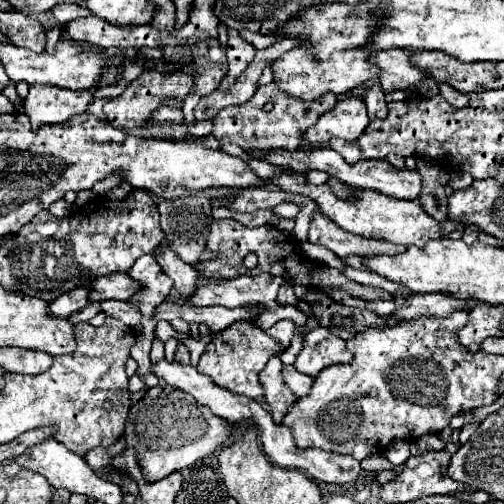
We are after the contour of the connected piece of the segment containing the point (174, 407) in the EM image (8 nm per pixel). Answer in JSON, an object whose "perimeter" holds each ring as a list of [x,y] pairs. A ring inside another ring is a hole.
{"perimeter":[[[174,389],[160,397],[144,395],[136,405],[132,405],[126,427],[120,433],[118,441],[124,441],[126,449],[136,451],[136,461],[142,469],[144,481],[154,483],[208,457],[216,447],[232,437],[232,431],[234,427],[226,419],[214,415],[208,407],[200,405],[186,391]]]}

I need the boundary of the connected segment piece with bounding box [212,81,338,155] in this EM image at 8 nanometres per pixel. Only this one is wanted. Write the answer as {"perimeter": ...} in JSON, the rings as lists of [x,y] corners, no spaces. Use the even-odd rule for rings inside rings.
{"perimeter":[[[272,81],[268,85],[258,87],[256,95],[244,103],[244,105],[232,105],[222,109],[214,117],[214,129],[212,135],[216,137],[218,143],[236,143],[238,147],[244,149],[244,153],[252,155],[254,151],[274,151],[274,149],[284,149],[284,151],[298,151],[304,141],[304,131],[316,123],[316,119],[324,113],[330,111],[338,101],[336,93],[324,93],[322,97],[314,101],[304,101],[298,97],[290,97],[284,91],[280,91],[278,83]],[[266,101],[274,101],[274,107],[270,111],[264,109]]]}

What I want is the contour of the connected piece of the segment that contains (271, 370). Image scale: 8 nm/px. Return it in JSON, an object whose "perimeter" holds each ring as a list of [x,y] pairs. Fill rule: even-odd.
{"perimeter":[[[272,355],[270,361],[266,363],[266,367],[258,373],[262,389],[264,389],[264,399],[270,407],[272,417],[276,419],[276,423],[280,423],[280,419],[284,417],[288,405],[292,405],[296,401],[296,395],[292,395],[282,379],[280,379],[280,369],[282,369],[282,361],[278,355]]]}

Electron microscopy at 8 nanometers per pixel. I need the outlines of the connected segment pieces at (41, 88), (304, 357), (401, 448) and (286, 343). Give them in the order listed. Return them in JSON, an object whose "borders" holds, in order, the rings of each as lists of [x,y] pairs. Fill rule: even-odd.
{"borders":[[[[30,85],[30,93],[26,95],[26,115],[30,117],[32,127],[40,127],[44,123],[64,123],[72,115],[86,113],[92,101],[94,97],[90,91],[68,91],[54,85]]],[[[318,327],[304,337],[304,347],[296,357],[294,367],[304,373],[316,377],[324,367],[350,363],[352,353],[346,347],[346,341],[332,335],[328,329]]],[[[394,441],[388,445],[386,459],[392,463],[392,467],[398,467],[404,463],[404,459],[410,457],[410,443],[408,441]]],[[[278,321],[278,323],[272,325],[266,333],[268,333],[270,337],[278,339],[284,349],[288,349],[288,347],[290,347],[290,341],[292,341],[292,337],[294,337],[294,327],[292,327],[292,323],[288,323],[288,321]]]]}

